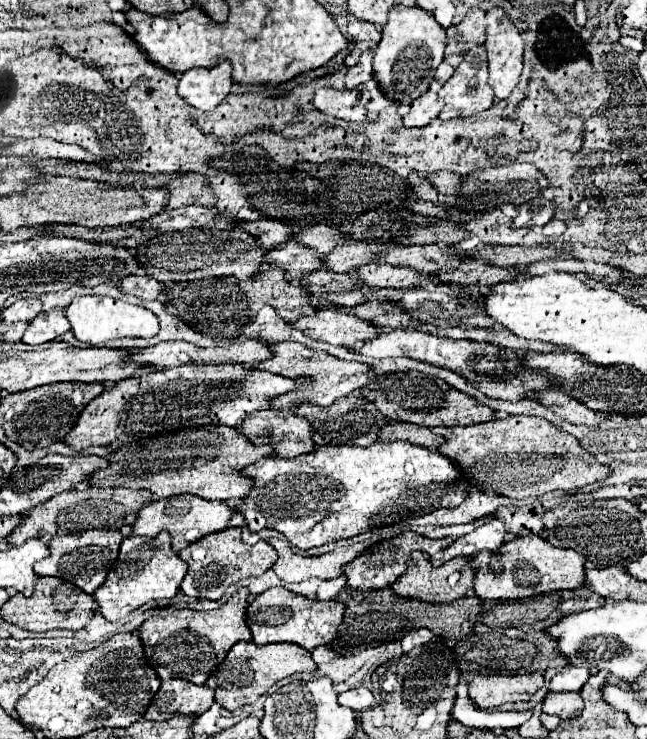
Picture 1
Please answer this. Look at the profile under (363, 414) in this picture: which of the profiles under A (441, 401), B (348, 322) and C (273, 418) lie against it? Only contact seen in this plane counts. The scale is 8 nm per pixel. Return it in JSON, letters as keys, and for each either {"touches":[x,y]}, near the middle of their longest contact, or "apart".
{"A":{"touches":[376,406]},"B":"apart","C":{"touches":[311,426]}}

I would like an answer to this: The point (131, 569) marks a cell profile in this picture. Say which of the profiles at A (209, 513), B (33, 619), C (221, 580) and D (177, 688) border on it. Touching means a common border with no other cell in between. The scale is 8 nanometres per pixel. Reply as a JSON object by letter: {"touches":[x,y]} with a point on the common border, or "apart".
{"A":{"touches":[158,534]},"B":{"touches":[96,601]},"C":{"touches":[185,573]},"D":"apart"}

